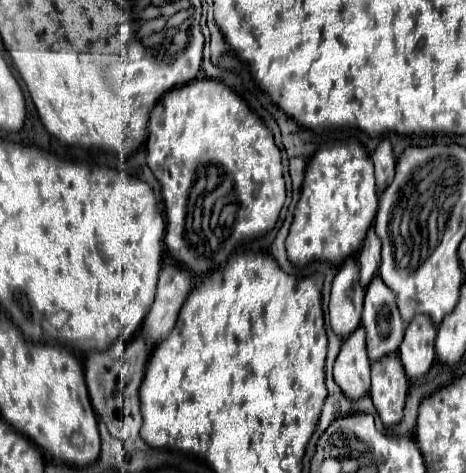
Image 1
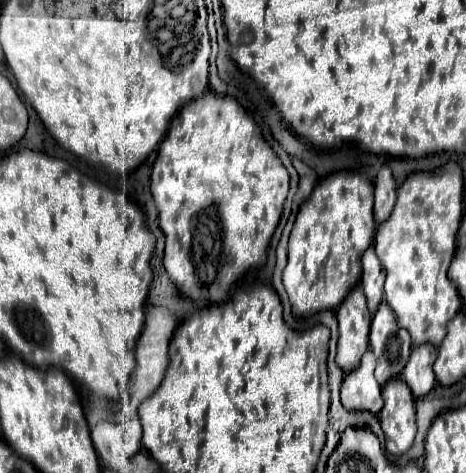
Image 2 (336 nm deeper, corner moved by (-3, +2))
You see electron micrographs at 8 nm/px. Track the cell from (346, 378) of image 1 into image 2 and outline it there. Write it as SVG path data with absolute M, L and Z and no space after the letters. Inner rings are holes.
M370 349L362 355L356 369L352 369L344 377L344 385L340 389L340 401L348 411L370 411L378 413L382 409L382 389L374 379L376 359Z

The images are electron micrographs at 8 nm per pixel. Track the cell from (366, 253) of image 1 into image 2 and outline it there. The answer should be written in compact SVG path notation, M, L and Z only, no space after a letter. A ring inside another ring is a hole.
M370 247L362 257L362 289L368 299L368 309L372 313L376 311L378 303L384 299L384 291L382 291L384 275L386 275L384 267L382 267L374 247Z

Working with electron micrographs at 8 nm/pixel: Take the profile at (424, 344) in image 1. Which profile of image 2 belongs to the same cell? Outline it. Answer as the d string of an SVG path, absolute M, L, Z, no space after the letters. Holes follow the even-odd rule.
M424 343L424 345L418 345L412 349L412 357L402 371L402 379L410 385L414 397L422 397L434 387L434 383L436 383L436 375L432 369L434 361L436 361L434 345Z

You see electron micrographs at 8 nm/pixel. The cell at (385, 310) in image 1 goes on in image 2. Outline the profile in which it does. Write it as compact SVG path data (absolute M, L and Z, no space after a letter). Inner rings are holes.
M382 301L370 325L370 349L376 355L376 381L384 385L388 379L400 377L408 363L412 341L404 327L398 325L392 307Z

